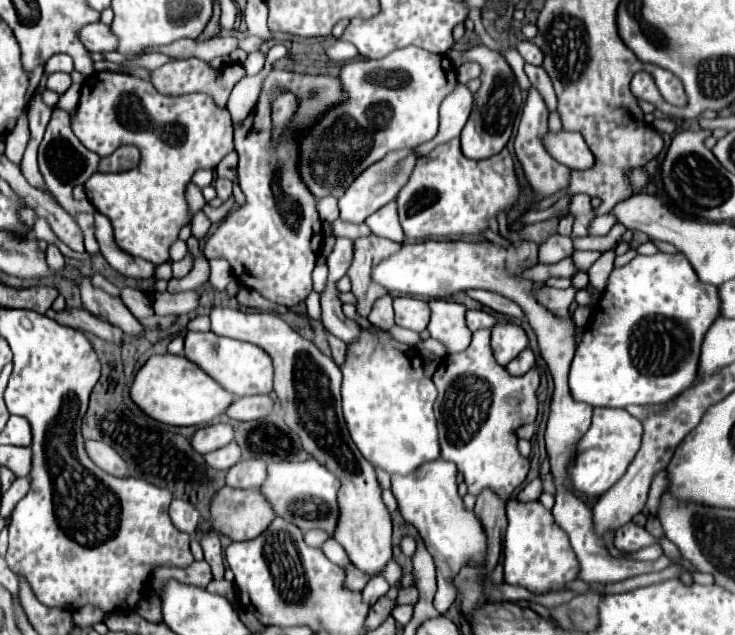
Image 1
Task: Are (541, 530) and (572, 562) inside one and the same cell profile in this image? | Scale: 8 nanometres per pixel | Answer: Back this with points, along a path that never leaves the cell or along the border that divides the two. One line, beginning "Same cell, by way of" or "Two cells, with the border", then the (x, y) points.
Same cell, by way of (551, 549)

